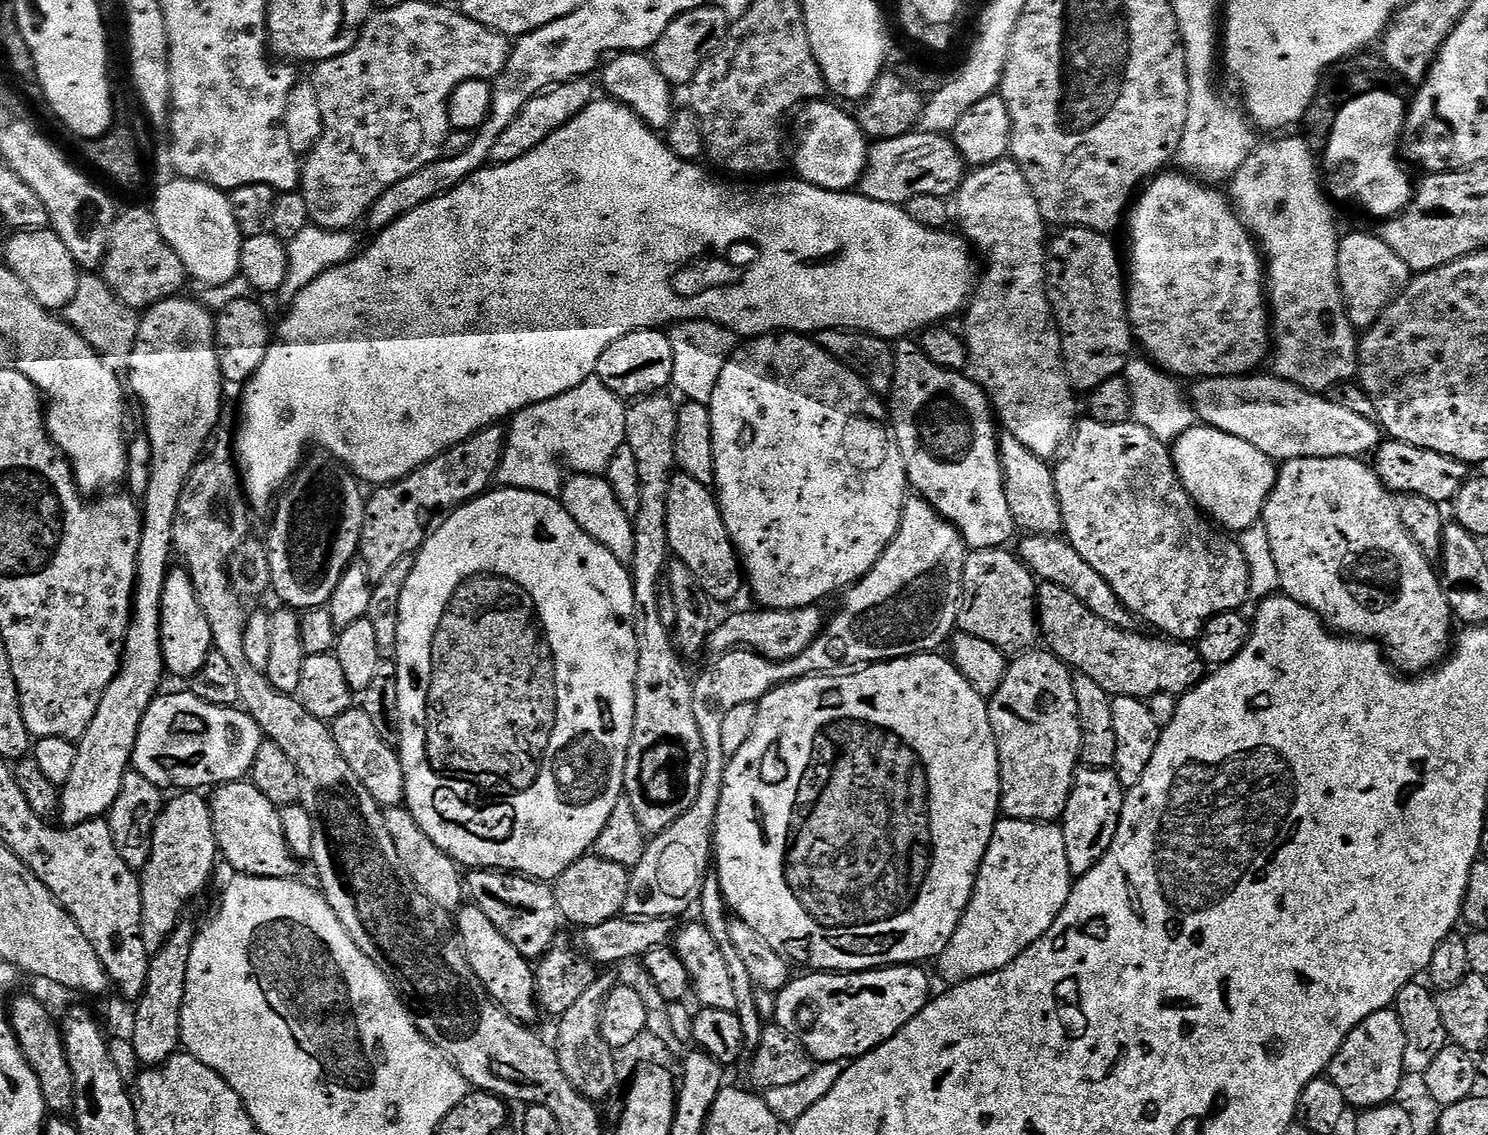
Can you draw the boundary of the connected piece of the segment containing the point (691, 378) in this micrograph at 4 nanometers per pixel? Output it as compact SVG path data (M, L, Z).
M686 320L675 323L669 331L669 336L674 350L673 387L677 388L684 400L693 400L699 404L710 403L714 394L714 386L718 386L718 378L722 374L722 366L726 366L726 362L737 347L737 337L712 320Z

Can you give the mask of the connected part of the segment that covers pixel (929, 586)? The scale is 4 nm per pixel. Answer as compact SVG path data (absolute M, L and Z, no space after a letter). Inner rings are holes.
M919 498L905 499L902 510L902 522L898 526L898 534L886 546L882 558L868 575L855 585L851 593L852 601L836 617L829 619L824 625L817 640L805 652L789 660L768 660L759 653L738 647L724 655L717 655L714 662L699 677L695 677L692 685L694 694L694 719L698 721L698 734L702 734L704 747L704 769L702 770L702 786L698 790L698 798L678 822L671 824L664 832L657 832L651 837L642 854L642 862L631 869L628 878L628 893L624 903L623 915L637 918L677 918L688 907L697 903L700 888L704 879L710 874L710 865L714 860L714 833L718 802L722 798L724 785L724 769L728 766L729 757L722 750L722 718L726 718L729 710L743 704L756 704L763 700L767 692L772 692L782 684L791 680L801 680L804 676L817 674L836 674L841 670L856 670L869 664L880 664L883 660L901 660L904 656L932 654L949 643L956 628L956 615L960 605L960 591L964 581L964 559L969 554L969 547L964 543L962 534L949 520L944 520L925 500Z

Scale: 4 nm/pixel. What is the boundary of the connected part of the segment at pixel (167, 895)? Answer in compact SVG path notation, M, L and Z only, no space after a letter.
M184 790L165 803L162 814L154 828L150 862L139 873L140 893L142 894L142 942L146 942L146 950L151 954L157 952L168 940L168 936L185 915L184 907L207 886L212 880L212 871L218 864L218 849L214 822L212 821L212 805L204 800L199 791Z

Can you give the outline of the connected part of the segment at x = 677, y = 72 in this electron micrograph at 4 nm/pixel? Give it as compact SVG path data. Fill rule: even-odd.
M706 2L701 8L674 18L674 22L666 26L662 38L658 38L658 42L650 50L652 61L656 63L658 70L662 70L662 78L666 78L673 86L691 85L694 74L698 74L702 65L724 44L729 27L730 21L722 8L715 3L712 5L712 2Z

